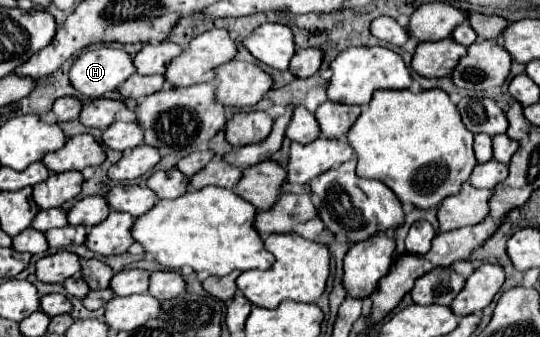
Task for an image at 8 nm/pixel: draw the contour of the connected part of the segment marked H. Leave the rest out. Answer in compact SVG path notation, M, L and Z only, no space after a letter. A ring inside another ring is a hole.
M96 48L82 52L70 72L70 84L88 98L100 98L106 92L116 90L128 76L132 76L132 56L120 48Z

